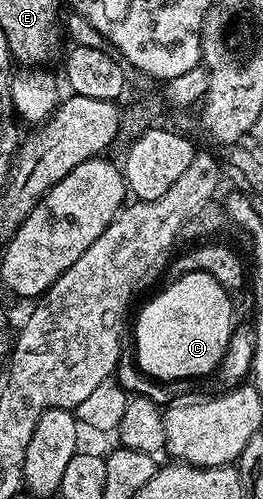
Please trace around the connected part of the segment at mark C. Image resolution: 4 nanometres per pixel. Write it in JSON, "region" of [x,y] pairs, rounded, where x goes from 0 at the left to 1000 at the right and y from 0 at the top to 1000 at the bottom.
{"region":[[[707,547],[631,575],[506,643],[525,733],[605,768],[814,749],[844,727],[886,657],[882,589],[810,551],[776,547]]]}

